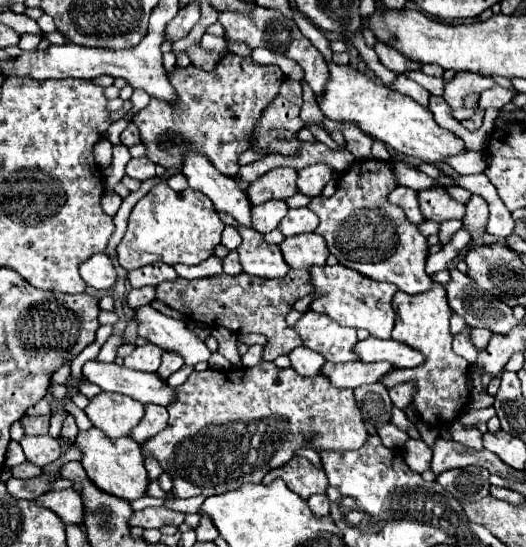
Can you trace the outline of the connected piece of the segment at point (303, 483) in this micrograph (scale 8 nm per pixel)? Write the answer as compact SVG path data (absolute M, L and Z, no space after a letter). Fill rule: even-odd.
M293 457L283 467L269 471L263 477L263 481L273 481L277 477L281 477L285 485L289 485L289 489L297 493L301 499L309 499L315 493L325 493L325 487L327 487L325 471L315 467L305 457Z

